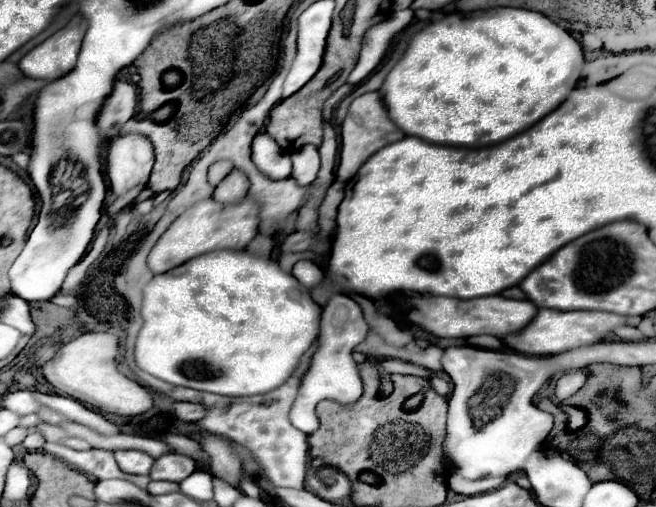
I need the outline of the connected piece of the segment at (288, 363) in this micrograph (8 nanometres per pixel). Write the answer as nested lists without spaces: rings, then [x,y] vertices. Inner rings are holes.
[[[223,249],[199,255],[167,273],[155,275],[143,291],[141,317],[143,325],[135,341],[135,363],[141,371],[173,385],[245,397],[269,393],[289,379],[303,353],[319,335],[321,307],[275,261],[247,251]]]

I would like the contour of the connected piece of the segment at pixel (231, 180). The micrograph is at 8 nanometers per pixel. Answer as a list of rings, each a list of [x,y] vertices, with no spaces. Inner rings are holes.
[[[233,169],[217,187],[215,187],[215,193],[213,197],[221,203],[235,203],[239,201],[241,197],[245,197],[249,191],[249,179],[245,177],[243,171],[239,169]]]

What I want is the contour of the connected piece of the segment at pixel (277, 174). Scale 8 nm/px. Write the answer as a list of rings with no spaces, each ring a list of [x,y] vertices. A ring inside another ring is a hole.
[[[259,133],[251,145],[255,167],[269,179],[285,179],[292,173],[289,153],[283,151],[267,133]]]

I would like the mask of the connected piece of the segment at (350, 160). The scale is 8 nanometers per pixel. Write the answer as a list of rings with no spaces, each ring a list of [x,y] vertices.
[[[365,93],[359,95],[347,111],[347,117],[341,125],[341,161],[339,161],[339,169],[337,169],[337,179],[339,181],[349,181],[357,169],[381,147],[395,143],[399,139],[403,139],[405,133],[401,129],[395,127],[395,123],[387,117],[387,111],[383,107],[383,101],[379,97],[379,93]]]

